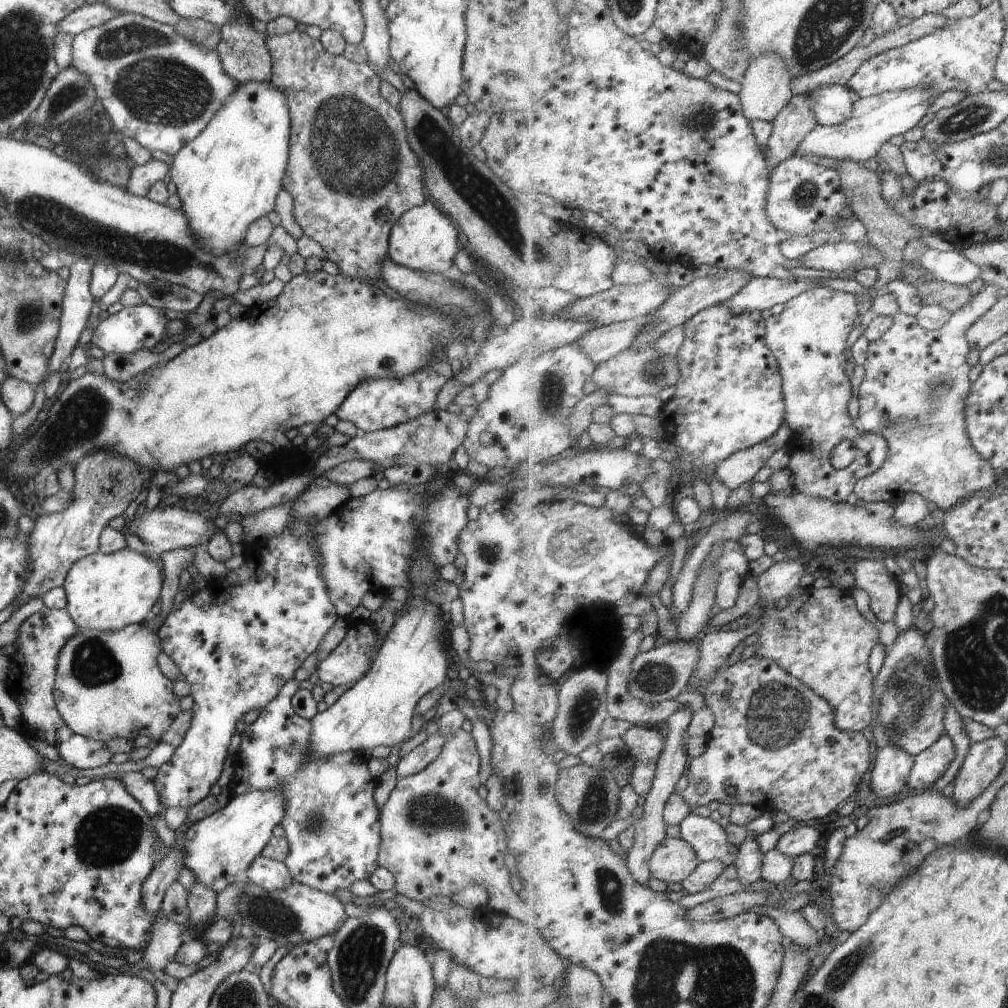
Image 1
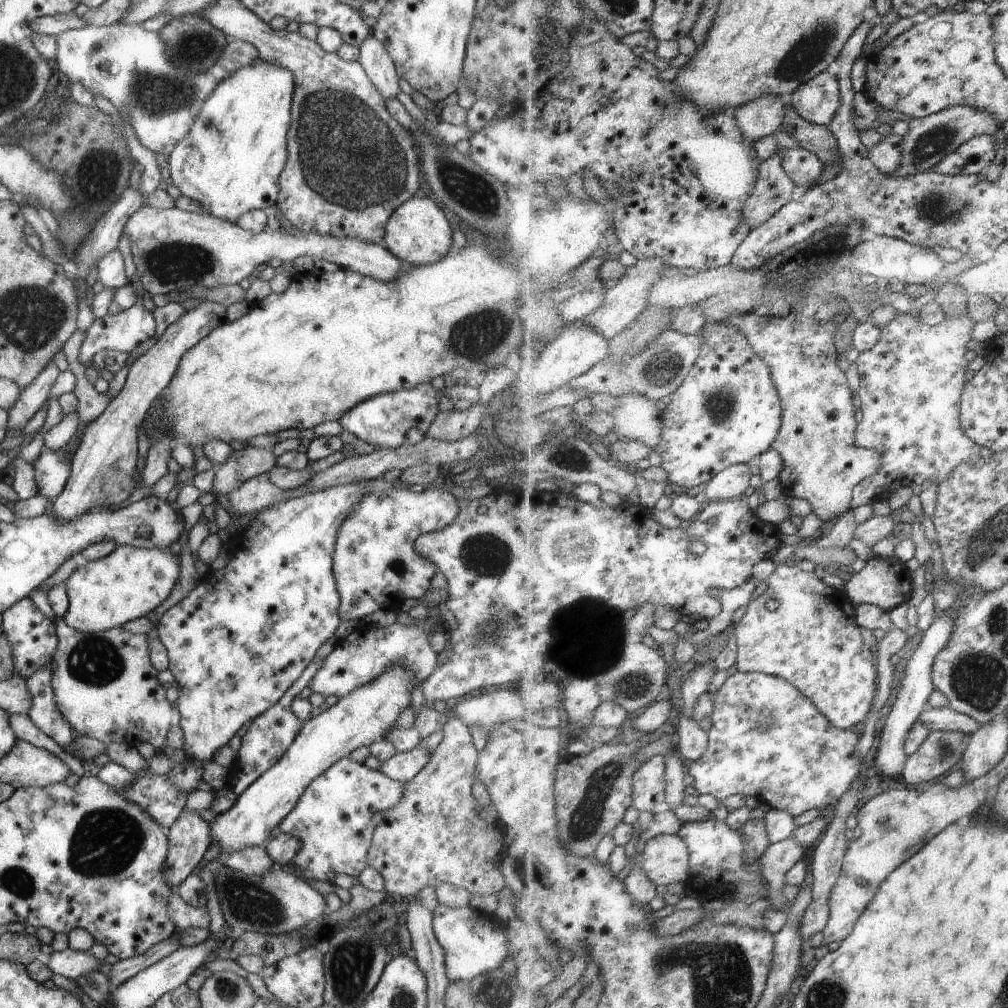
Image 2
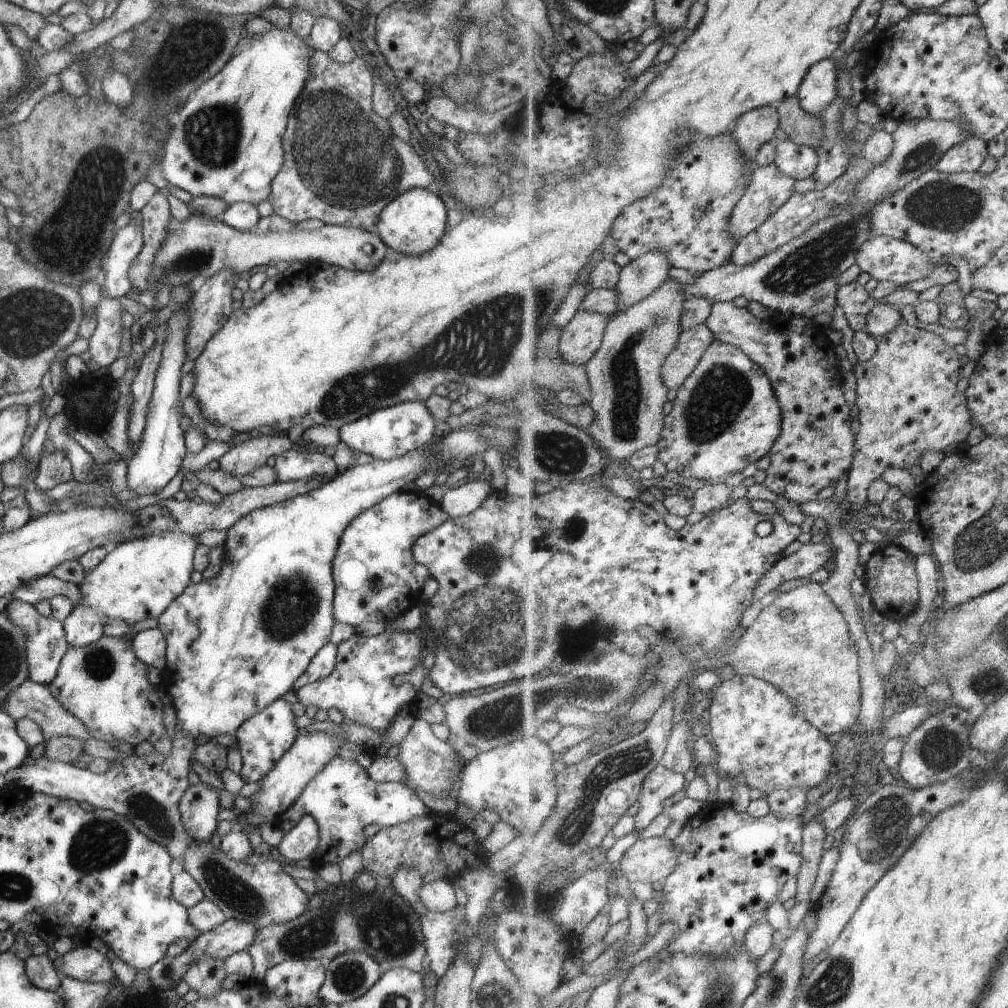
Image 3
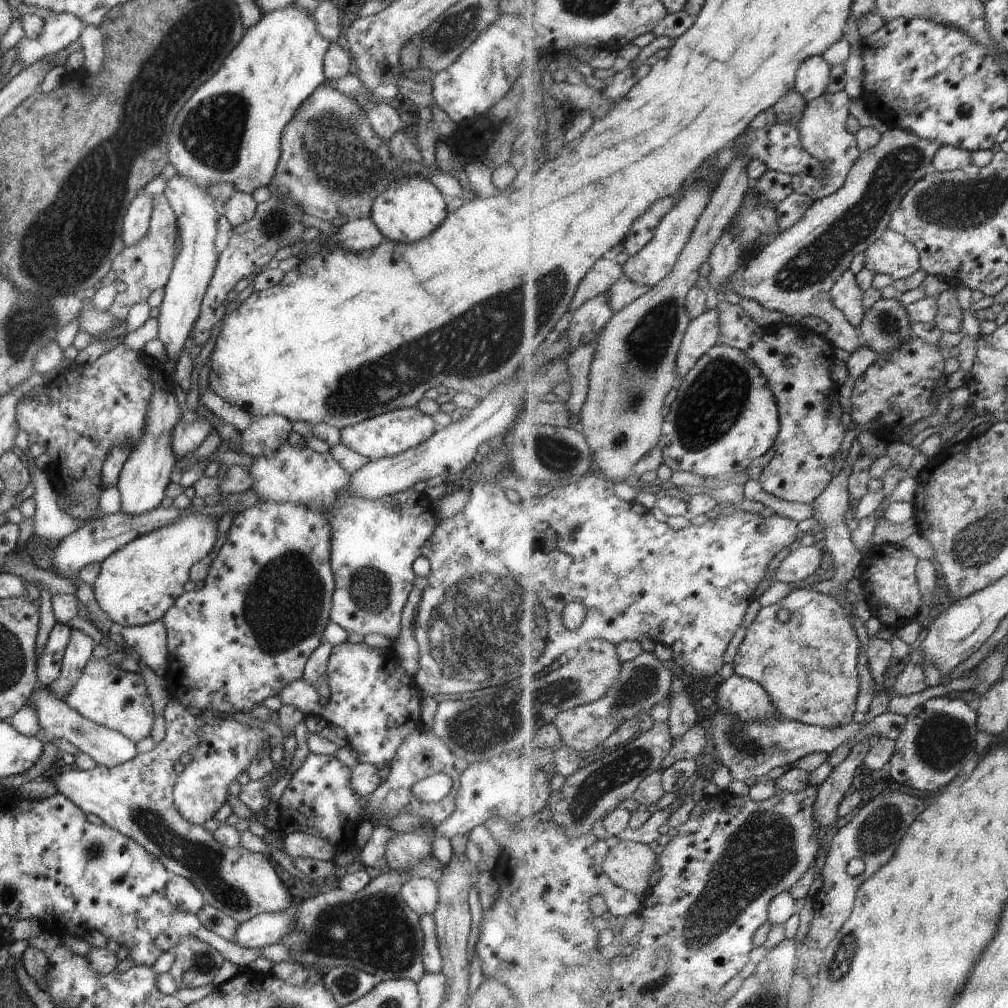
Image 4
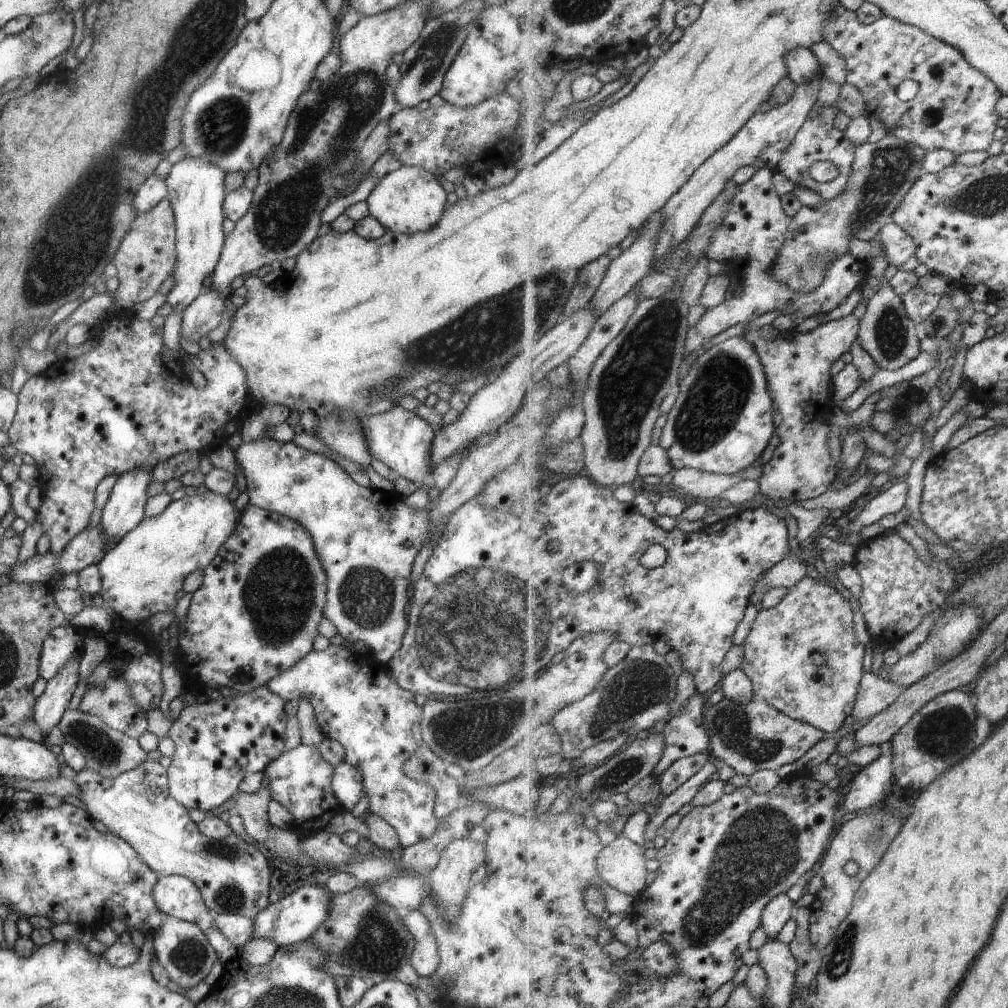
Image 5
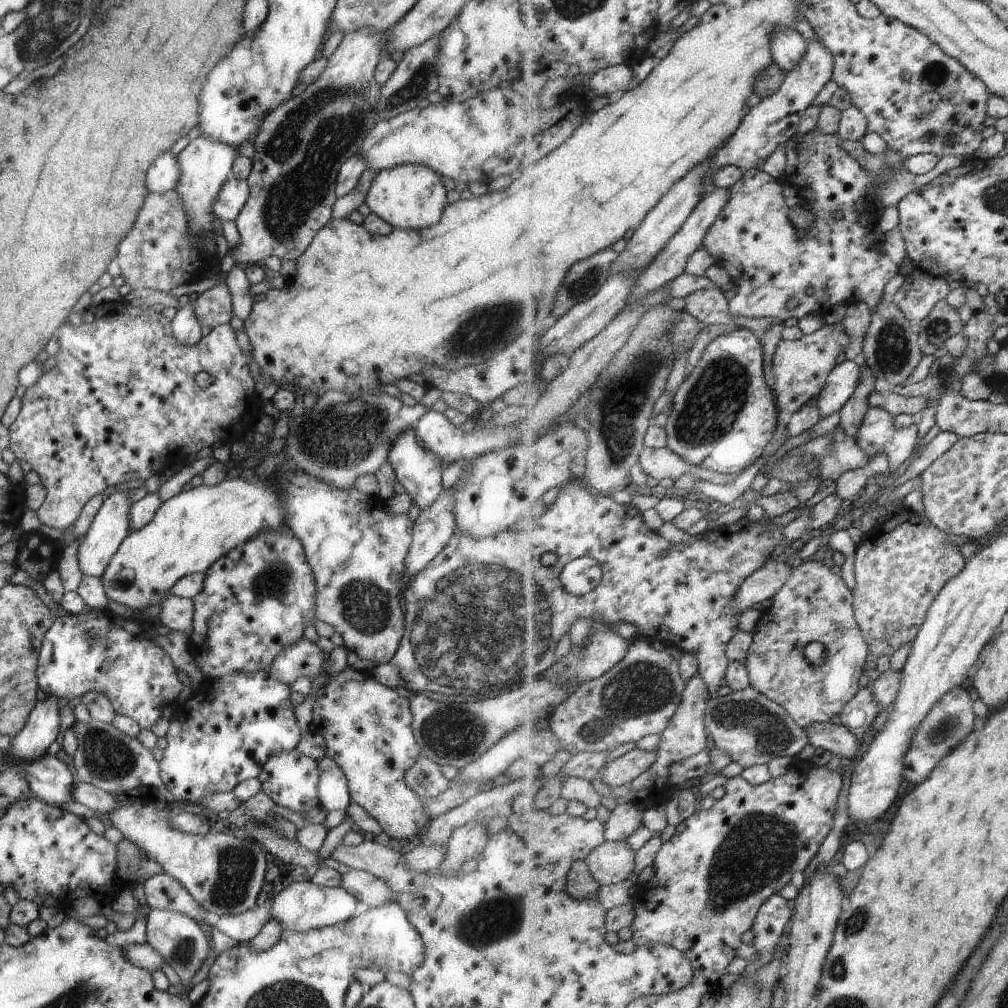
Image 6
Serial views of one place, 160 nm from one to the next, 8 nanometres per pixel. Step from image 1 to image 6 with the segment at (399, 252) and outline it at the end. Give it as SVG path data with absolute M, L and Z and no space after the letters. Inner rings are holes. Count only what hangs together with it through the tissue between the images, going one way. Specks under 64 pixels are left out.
M405 163L379 169L367 189L364 202L371 213L392 228L417 230L435 224L447 204L441 177L428 166Z

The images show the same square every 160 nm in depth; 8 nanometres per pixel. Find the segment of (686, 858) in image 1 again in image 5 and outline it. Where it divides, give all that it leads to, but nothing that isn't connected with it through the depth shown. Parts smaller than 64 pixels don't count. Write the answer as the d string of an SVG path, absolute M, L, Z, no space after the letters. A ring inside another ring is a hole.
M614 837L599 853L597 864L600 877L618 895L625 893L637 898L649 886L645 882L649 872L645 846L629 837Z

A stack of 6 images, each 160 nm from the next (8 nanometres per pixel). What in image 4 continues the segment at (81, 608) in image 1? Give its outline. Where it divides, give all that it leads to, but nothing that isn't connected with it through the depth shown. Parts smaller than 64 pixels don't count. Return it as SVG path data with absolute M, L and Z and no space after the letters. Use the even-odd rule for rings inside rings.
M197 512L181 514L173 524L135 536L100 563L92 585L95 604L114 622L114 628L145 625L161 619L167 608L184 593L189 568L211 551L219 520ZM72 630L69 636L69 644L65 648L63 658L61 658L61 669L59 676L47 686L47 690L64 701L67 698L67 692L71 692L71 688L75 686L75 680L79 678L81 670L90 660L91 652L95 647L95 643L87 634Z

